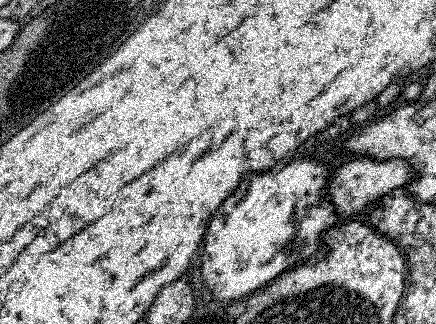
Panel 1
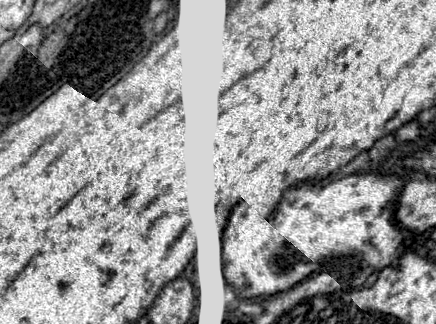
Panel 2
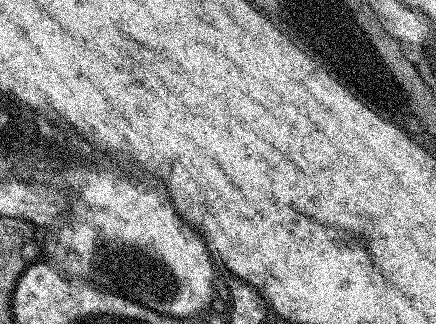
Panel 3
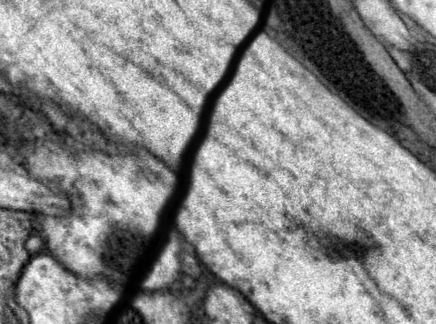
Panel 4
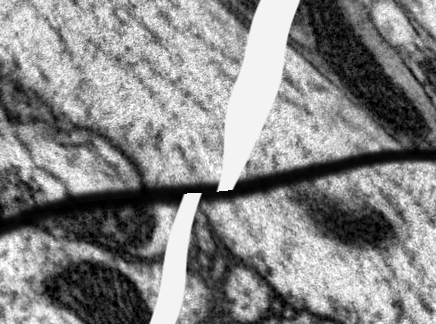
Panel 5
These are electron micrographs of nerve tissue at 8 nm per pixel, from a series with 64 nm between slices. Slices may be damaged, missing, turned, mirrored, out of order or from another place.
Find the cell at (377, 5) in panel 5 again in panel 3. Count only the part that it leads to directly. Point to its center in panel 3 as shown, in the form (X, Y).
(401, 23)

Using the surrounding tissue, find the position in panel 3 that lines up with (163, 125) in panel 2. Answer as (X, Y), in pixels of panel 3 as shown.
(265, 100)

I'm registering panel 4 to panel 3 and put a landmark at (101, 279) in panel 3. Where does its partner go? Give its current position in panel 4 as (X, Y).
(116, 273)

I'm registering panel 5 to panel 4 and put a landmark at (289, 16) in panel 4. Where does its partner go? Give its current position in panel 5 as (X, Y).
(313, 29)

